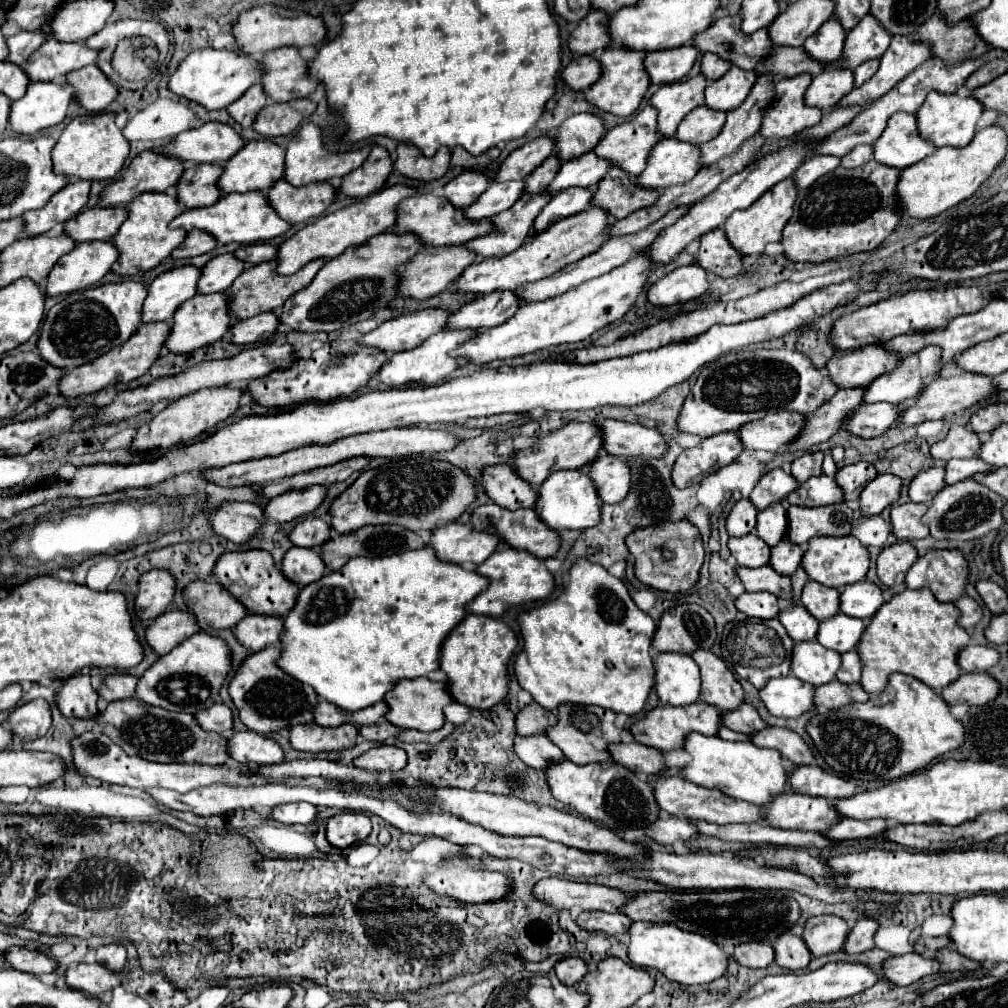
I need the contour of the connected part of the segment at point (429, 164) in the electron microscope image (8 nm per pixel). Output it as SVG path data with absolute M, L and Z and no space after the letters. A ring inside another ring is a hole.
M398 144L398 158L394 168L414 180L436 180L442 178L450 166L450 148L440 148L432 158L426 158L412 144Z

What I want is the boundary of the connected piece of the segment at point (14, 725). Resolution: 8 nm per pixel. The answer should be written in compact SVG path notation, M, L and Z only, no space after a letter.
M42 698L22 704L8 714L6 724L8 724L14 738L36 740L36 738L44 736L52 724L50 706Z

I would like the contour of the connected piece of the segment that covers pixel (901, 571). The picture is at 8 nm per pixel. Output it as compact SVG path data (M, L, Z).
M896 542L892 546L886 546L878 556L876 568L880 582L888 588L902 584L908 568L916 562L916 558L916 548L910 542Z

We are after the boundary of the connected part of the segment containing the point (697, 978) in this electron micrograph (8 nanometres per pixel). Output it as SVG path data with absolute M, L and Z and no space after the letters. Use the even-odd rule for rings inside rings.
M632 922L628 936L630 936L630 944L628 944L630 962L638 968L656 968L664 972L664 976L672 982L686 986L710 984L722 978L728 970L730 956L716 942L712 942L702 934L680 930L676 924Z

